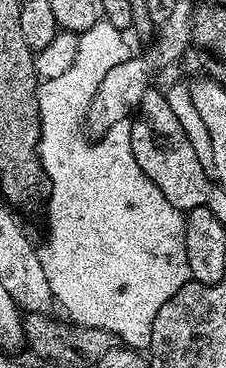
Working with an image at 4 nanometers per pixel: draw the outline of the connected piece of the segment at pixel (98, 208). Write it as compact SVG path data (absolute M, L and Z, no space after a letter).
M108 22L97 23L92 25L92 29L81 32L77 36L78 52L74 55L72 65L68 69L64 69L64 73L60 73L60 77L55 79L47 79L39 86L38 89L38 108L40 109L40 117L42 124L40 125L40 145L38 146L38 155L42 158L42 167L46 170L46 174L50 176L50 201L48 204L48 212L50 211L50 240L46 243L46 248L41 248L42 268L44 269L44 277L48 277L48 281L52 285L52 295L58 303L71 315L69 317L79 327L95 327L98 330L104 330L115 335L118 341L125 346L135 349L146 349L150 346L150 334L152 333L152 321L156 317L156 313L160 313L160 309L164 305L164 301L168 301L178 292L182 286L191 282L190 270L188 269L188 257L184 249L184 229L186 228L186 220L183 212L176 210L172 205L168 205L168 201L164 201L164 193L158 195L160 189L156 189L156 185L145 177L145 172L138 175L138 171L130 171L130 175L134 175L134 179L138 179L138 183L142 183L142 191L138 191L138 187L122 187L122 195L126 195L126 199L118 199L118 187L102 187L102 195L98 195L98 191L94 191L94 167L102 167L102 159L106 159L106 155L118 155L118 151L114 151L114 147L110 147L110 143L103 143L100 139L90 144L87 132L84 130L84 120L92 97L96 93L96 89L100 85L100 81L104 81L104 73L108 73L108 69L112 69L112 65L120 65L120 61L128 58L126 51L127 36L121 31L117 31L113 25Z

